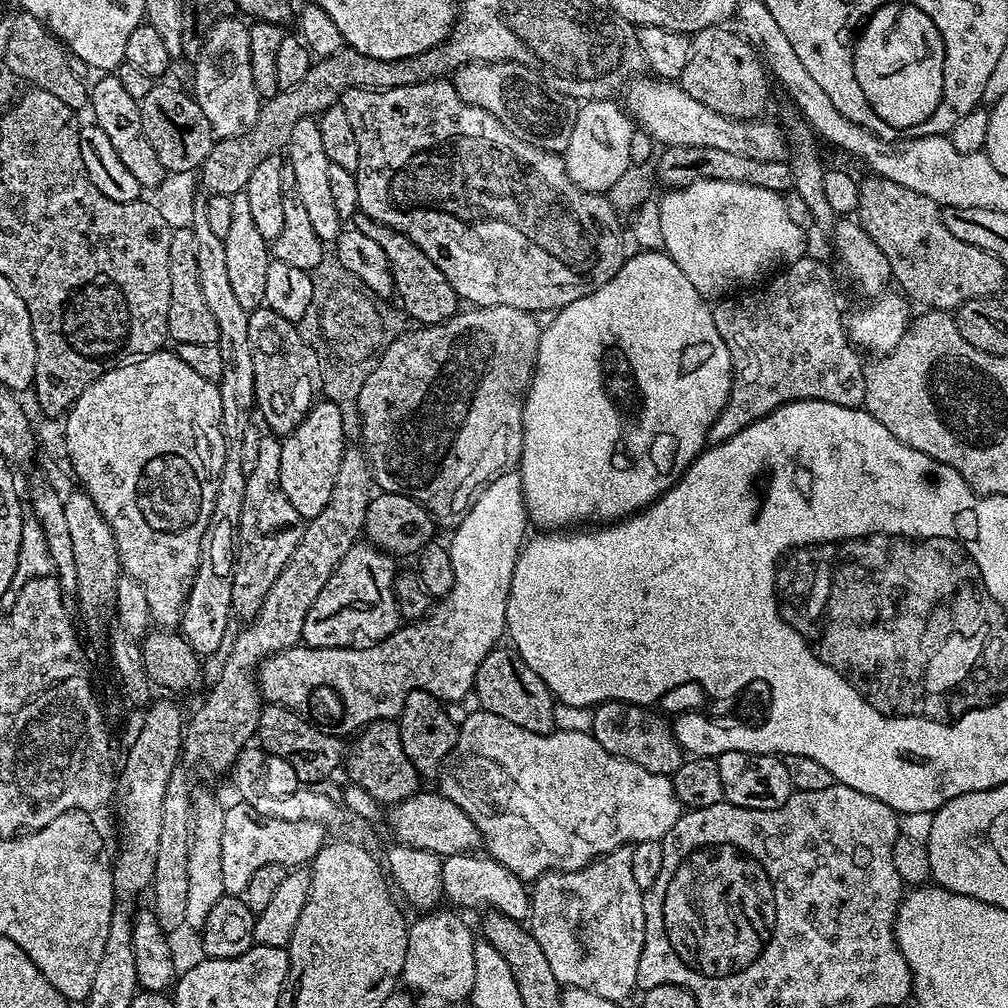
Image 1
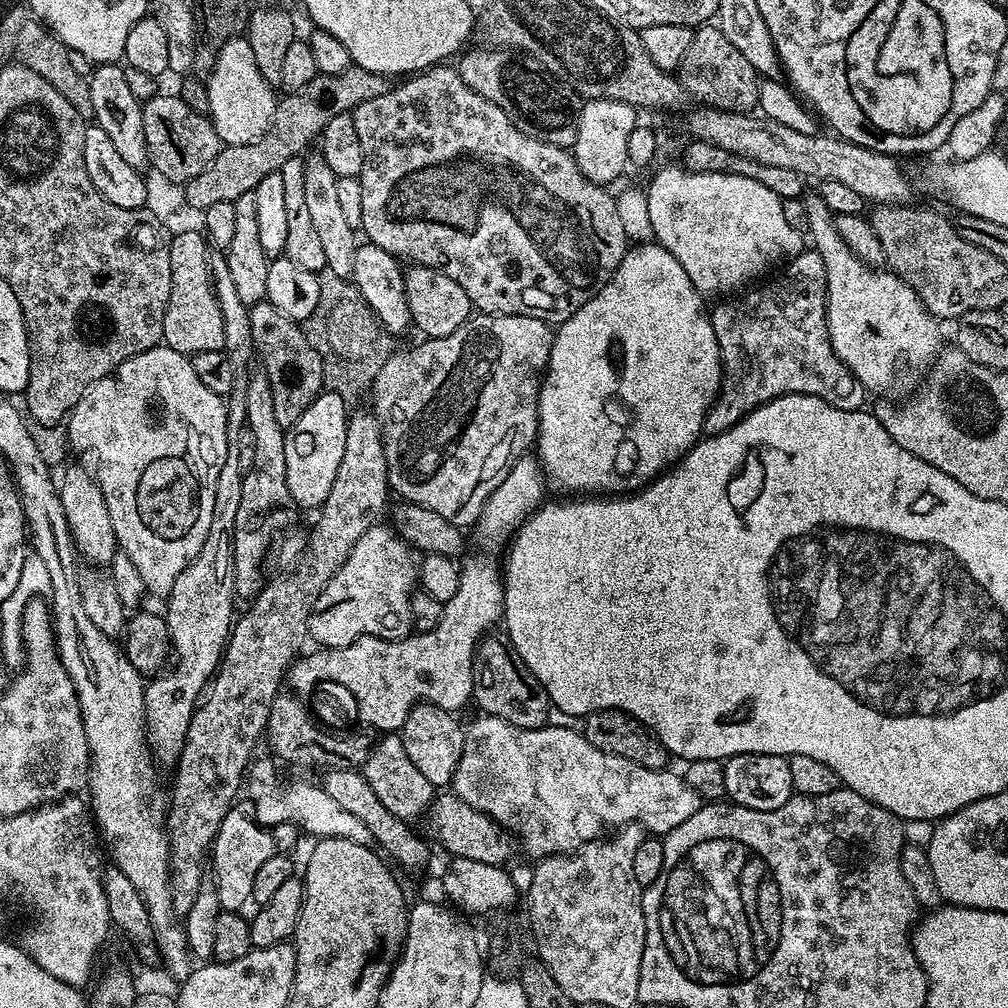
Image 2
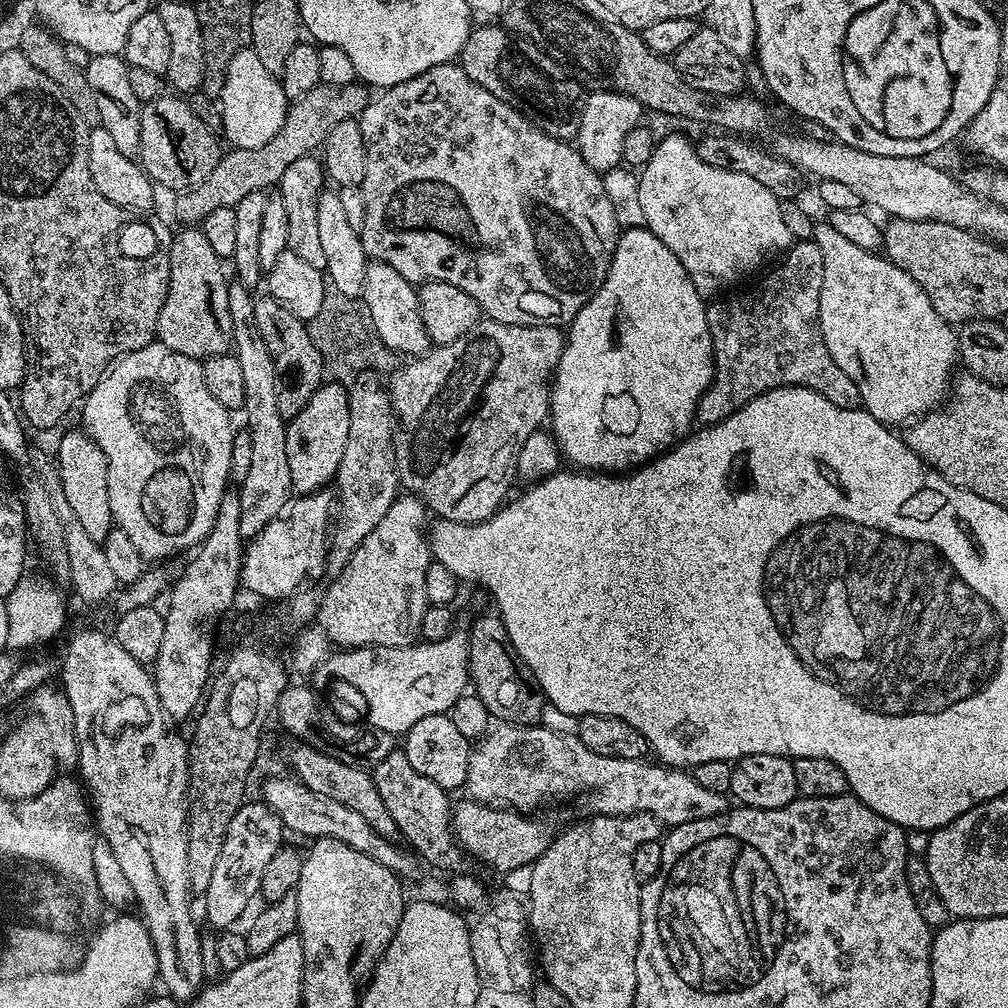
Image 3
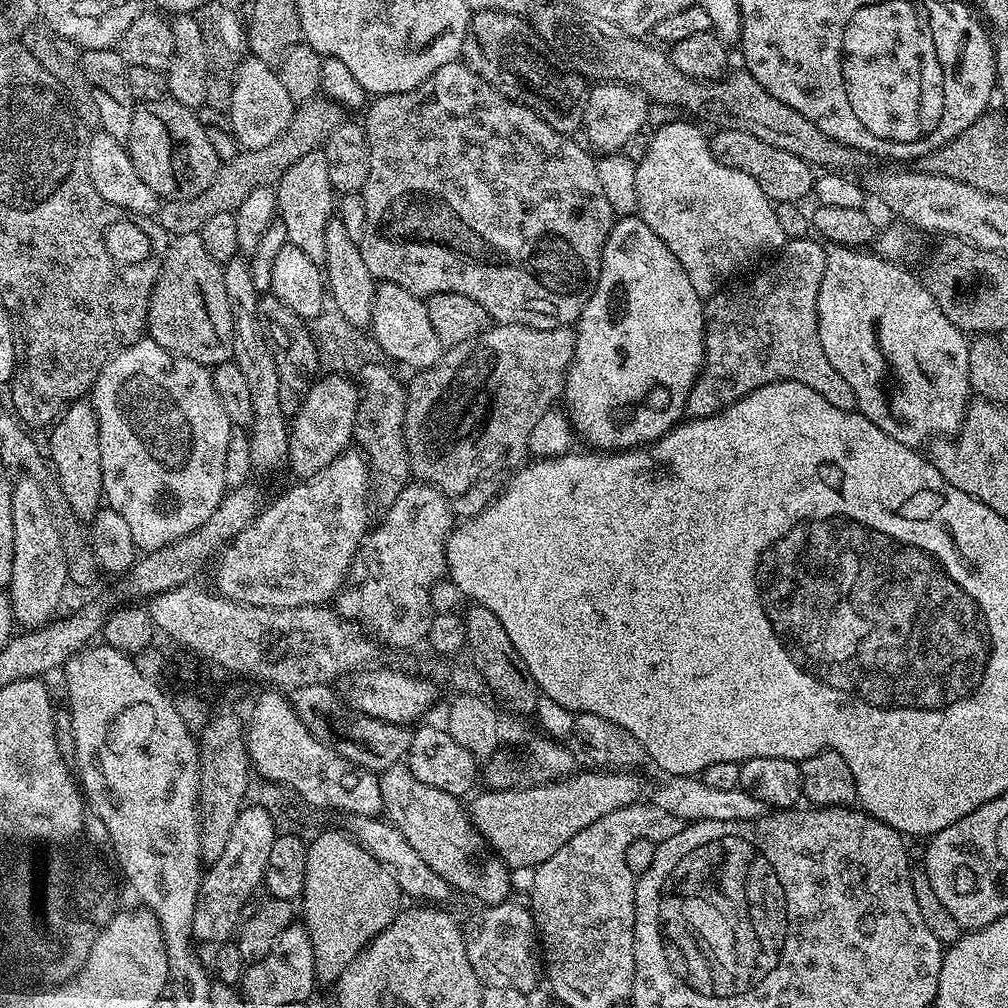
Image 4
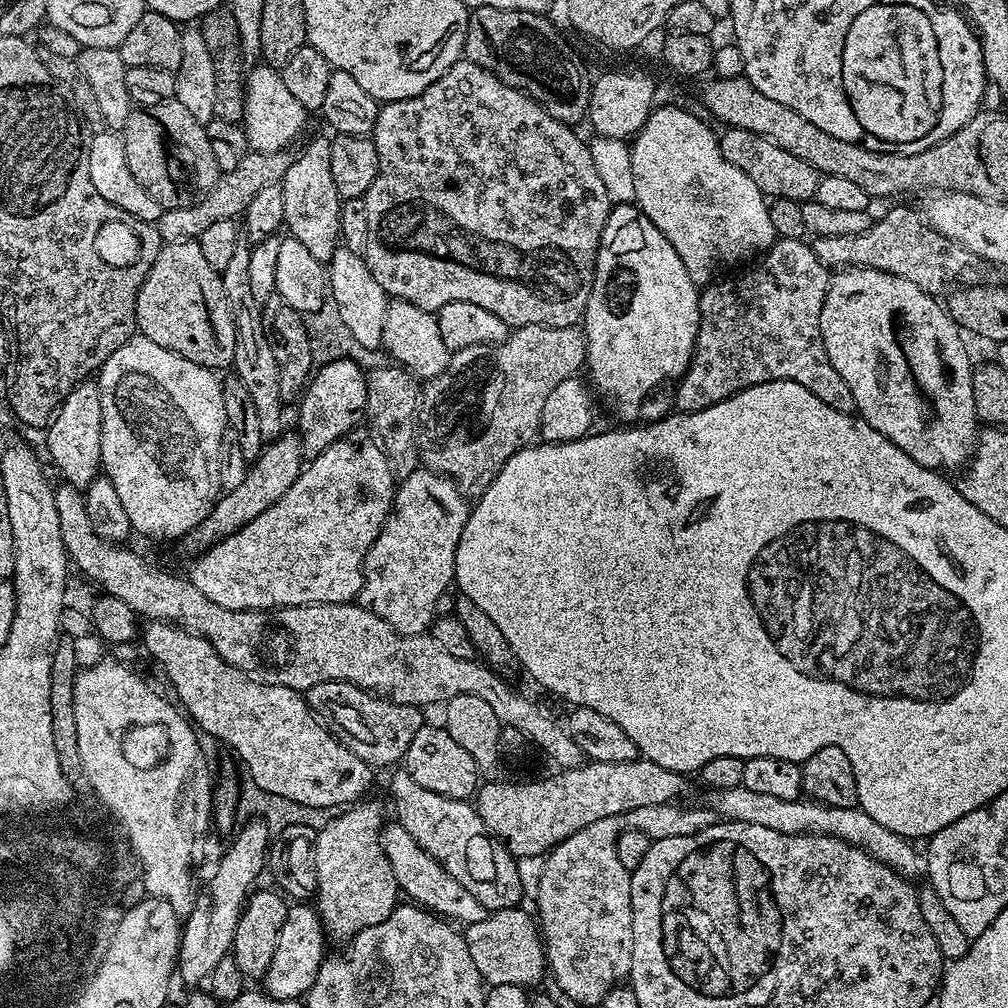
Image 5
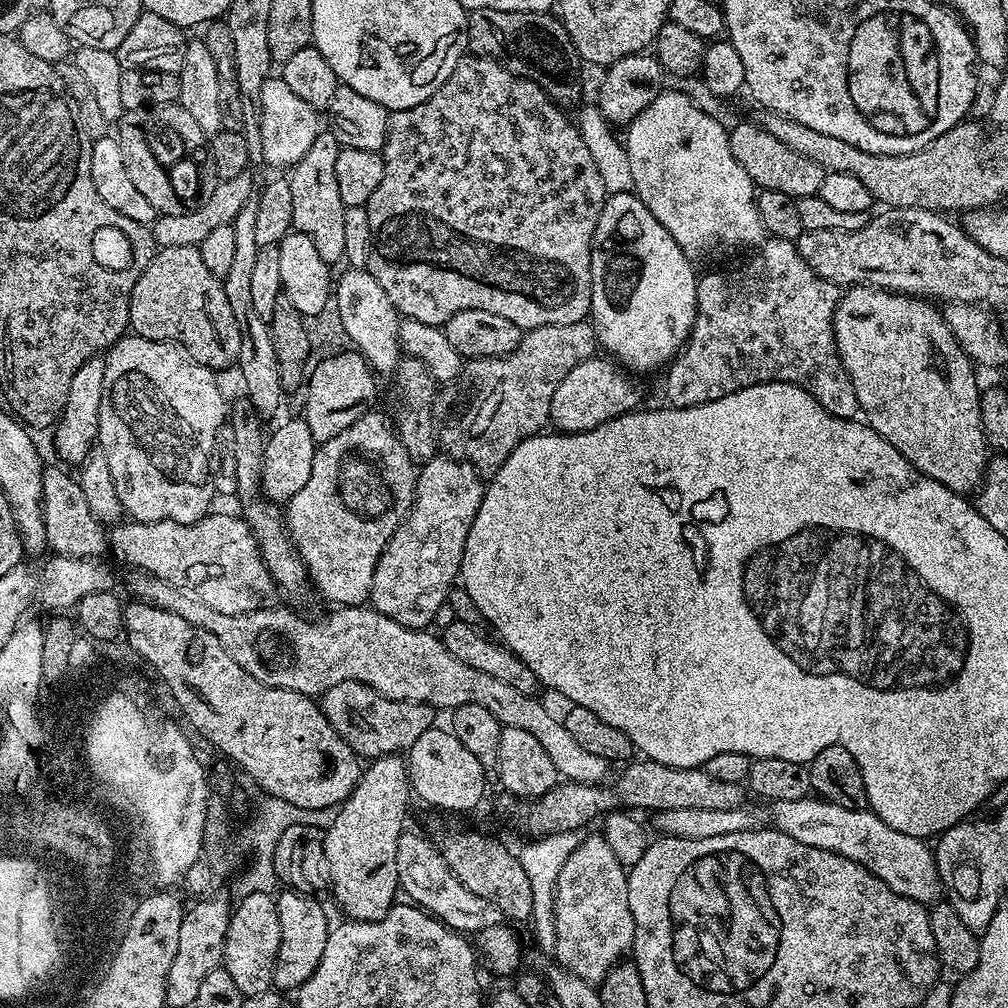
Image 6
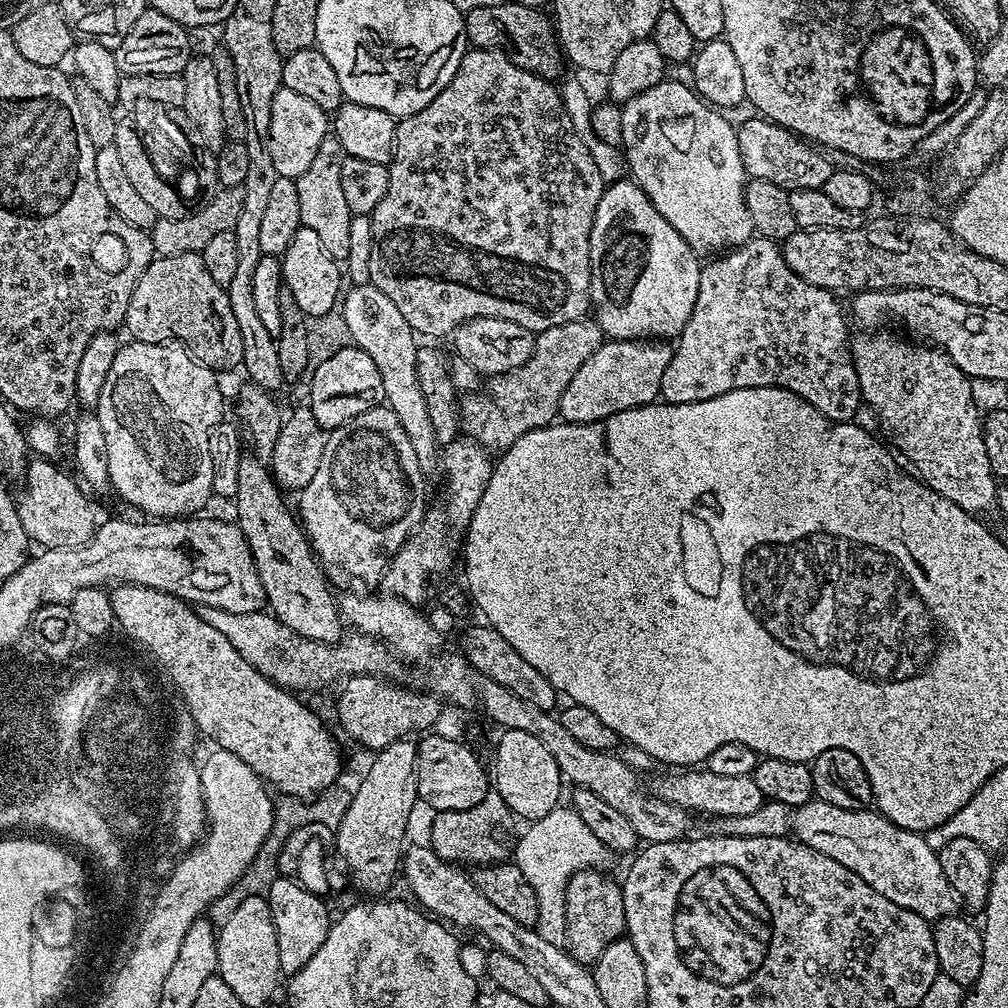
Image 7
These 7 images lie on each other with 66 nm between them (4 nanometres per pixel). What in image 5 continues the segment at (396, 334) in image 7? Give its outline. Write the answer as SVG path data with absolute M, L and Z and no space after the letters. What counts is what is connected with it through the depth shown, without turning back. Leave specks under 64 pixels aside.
M337 246L326 265L326 275L331 303L338 306L338 314L342 314L342 322L346 322L350 334L354 334L355 340L362 342L362 346L379 349L383 342L390 297L382 290L382 286L378 286L378 282L374 282L374 274L370 274L363 255Z

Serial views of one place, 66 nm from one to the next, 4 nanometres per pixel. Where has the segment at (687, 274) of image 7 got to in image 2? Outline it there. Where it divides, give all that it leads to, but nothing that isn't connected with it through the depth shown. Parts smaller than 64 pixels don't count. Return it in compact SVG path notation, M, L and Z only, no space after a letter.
M640 242L635 246L629 247L625 252L622 262L618 266L618 270L614 270L614 274L606 282L606 286L602 286L602 290L598 290L598 294L594 298L590 298L590 302L586 302L586 306L582 306L573 314L571 318L565 320L563 324L555 329L552 338L552 349L550 350L550 358L548 359L548 367L540 382L540 401L538 402L538 418L540 419L540 427L537 431L534 441L534 452L540 461L540 467L544 469L545 477L549 481L552 480L561 488L564 494L631 494L644 487L645 484L652 483L657 476L663 476L673 466L680 463L684 459L684 455L695 446L697 440L701 439L704 430L704 419L708 413L708 408L712 405L718 393L720 393L720 378L722 369L720 366L720 347L716 341L714 334L714 326L712 325L712 317L709 309L704 309L706 303L705 297L697 288L692 285L690 278L686 274L686 270L682 270L682 266L678 262L678 258L674 258L674 254L670 254L665 248L655 242Z

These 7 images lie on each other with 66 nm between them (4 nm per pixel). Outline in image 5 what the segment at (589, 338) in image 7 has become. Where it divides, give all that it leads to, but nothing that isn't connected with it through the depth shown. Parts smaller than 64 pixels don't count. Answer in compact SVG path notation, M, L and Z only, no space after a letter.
M521 324L515 330L509 331L508 336L501 344L479 344L478 346L466 346L462 350L451 353L449 364L436 377L429 379L423 385L420 394L420 407L418 409L418 460L425 468L431 472L437 472L443 476L448 476L457 484L462 478L462 482L472 480L472 476L478 476L490 468L496 468L498 464L506 466L506 462L519 448L531 445L537 439L540 431L540 419L542 418L542 406L546 402L546 397L554 391L554 386L566 378L576 376L586 364L586 338L584 329L580 326L546 326L545 324Z

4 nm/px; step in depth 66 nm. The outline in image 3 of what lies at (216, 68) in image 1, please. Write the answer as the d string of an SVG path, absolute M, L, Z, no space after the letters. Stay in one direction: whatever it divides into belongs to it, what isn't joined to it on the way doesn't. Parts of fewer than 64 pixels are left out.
M249 46L238 48L234 58L230 58L228 68L224 71L224 85L218 97L218 107L222 118L222 136L225 141L229 140L232 148L257 148L266 146L270 138L274 138L282 130L282 122L288 113L289 98L284 93L284 88L280 85L277 73L266 70L262 66L262 61L258 59L258 54Z

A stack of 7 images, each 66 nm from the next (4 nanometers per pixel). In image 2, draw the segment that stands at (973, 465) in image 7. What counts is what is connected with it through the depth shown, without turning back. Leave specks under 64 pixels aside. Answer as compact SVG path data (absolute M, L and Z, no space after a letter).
M808 194L803 197L806 206L807 239L811 247L822 258L822 266L826 266L826 306L828 307L828 333L834 352L838 358L862 382L869 393L900 392L907 384L916 384L929 371L933 361L941 354L940 328L937 317L929 312L927 306L920 301L918 294L902 277L891 270L881 270L879 267L864 263L854 255L850 246L838 234L836 217L822 202L819 194Z

